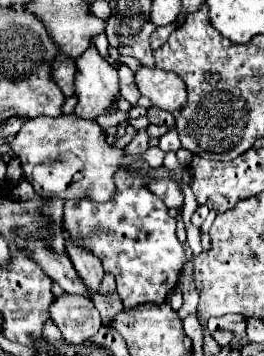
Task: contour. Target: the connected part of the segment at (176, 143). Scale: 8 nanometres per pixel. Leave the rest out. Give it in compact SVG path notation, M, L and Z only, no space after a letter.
M175 128L160 137L160 149L162 151L178 151L180 149L180 139L178 139L178 131Z

